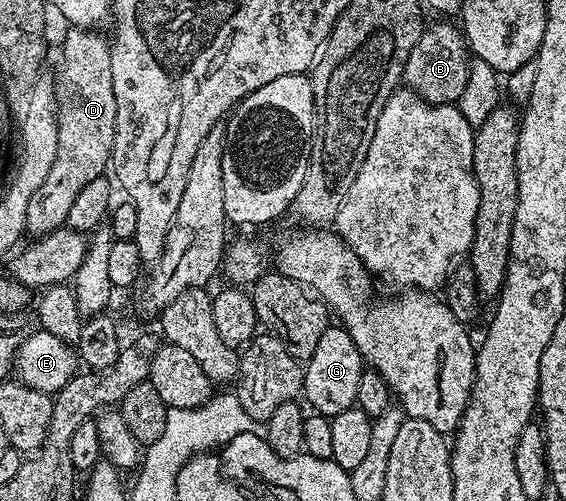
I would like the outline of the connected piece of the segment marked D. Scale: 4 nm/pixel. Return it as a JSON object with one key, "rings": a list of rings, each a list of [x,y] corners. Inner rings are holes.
{"rings":[[[67,28],[62,37],[62,58],[58,61],[58,77],[53,78],[54,88],[58,91],[58,142],[56,143],[56,160],[48,167],[48,175],[44,183],[40,183],[40,191],[32,195],[28,203],[26,233],[45,235],[63,228],[68,219],[68,211],[72,211],[72,203],[76,203],[76,195],[92,183],[92,179],[103,176],[107,172],[114,156],[114,128],[116,127],[116,95],[112,95],[112,59],[110,58],[111,42],[106,41],[94,29]]]}

